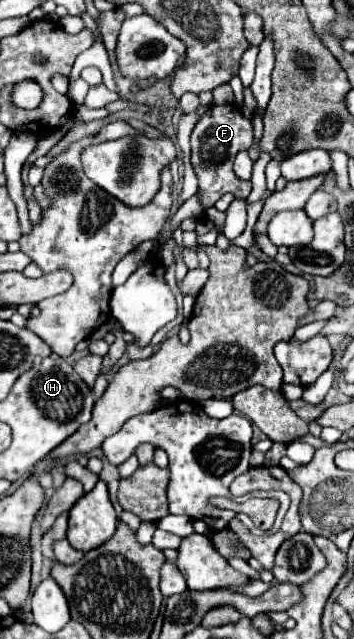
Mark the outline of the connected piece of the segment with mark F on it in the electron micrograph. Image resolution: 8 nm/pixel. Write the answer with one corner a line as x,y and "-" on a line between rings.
211,105
197,121
191,133
191,163
199,177
199,189
203,191
203,207
215,205
223,193
233,193
237,199
245,199
251,191
251,183
243,181
233,171
233,159
241,149
253,145
253,125
243,117
237,105

